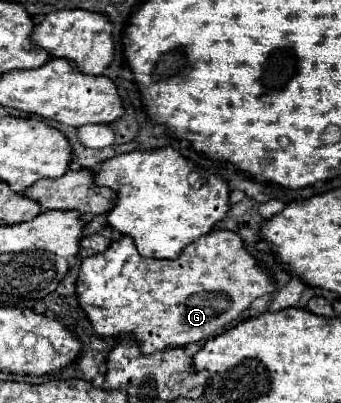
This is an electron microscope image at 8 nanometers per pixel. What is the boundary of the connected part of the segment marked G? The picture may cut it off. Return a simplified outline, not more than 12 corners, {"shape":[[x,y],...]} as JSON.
{"shape":[[234,231],[174,261],[122,235],[78,303],[144,353],[206,341],[274,279]]}

